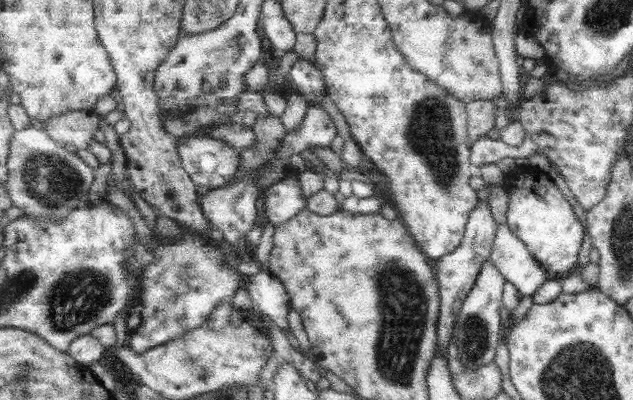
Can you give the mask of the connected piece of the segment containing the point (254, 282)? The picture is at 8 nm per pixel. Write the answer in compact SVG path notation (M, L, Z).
M260 271L257 275L249 275L245 277L245 280L249 295L255 303L254 307L261 314L265 314L280 329L290 329L288 315L292 305L290 292L286 288L286 284L279 277L274 277L271 272L266 271Z

